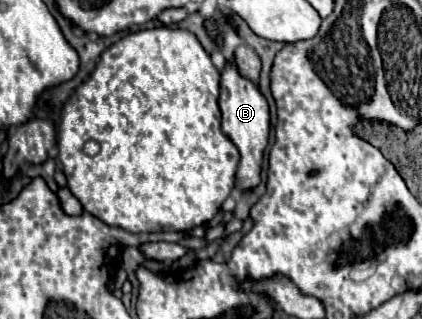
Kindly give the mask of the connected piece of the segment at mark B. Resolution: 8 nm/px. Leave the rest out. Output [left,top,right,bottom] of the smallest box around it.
[220,60,270,190]

